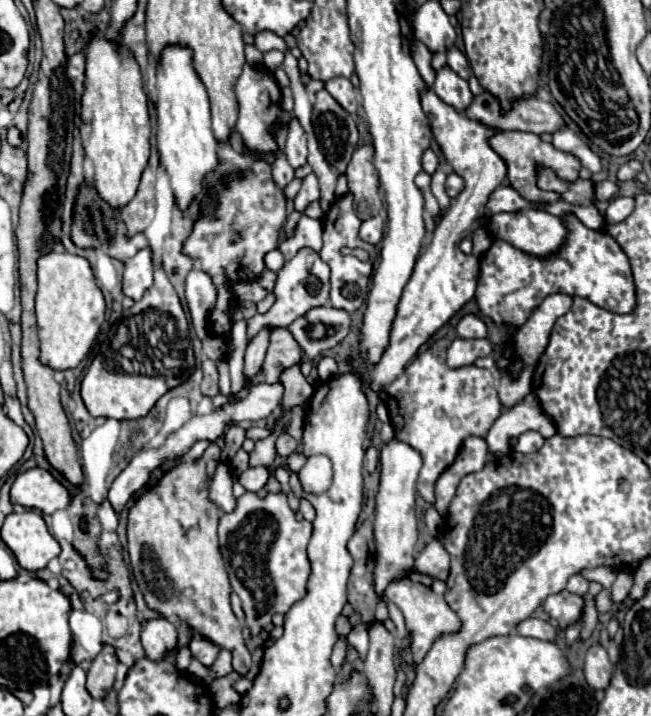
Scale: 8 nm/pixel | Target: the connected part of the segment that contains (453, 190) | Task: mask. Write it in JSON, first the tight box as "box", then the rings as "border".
{"box":[446,174,464,198],"border":[[[450,174],[448,176],[448,180],[446,180],[446,192],[448,192],[448,196],[450,198],[456,198],[460,192],[462,192],[462,188],[464,188],[464,180],[458,176],[458,174]]]}

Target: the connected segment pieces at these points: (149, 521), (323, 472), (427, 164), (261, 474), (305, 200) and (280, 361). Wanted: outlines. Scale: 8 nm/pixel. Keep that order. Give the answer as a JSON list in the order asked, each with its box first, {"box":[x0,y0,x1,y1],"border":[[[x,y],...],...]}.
[{"box":[128,444,252,675],"border":[[[210,444],[206,454],[202,454],[202,458],[194,460],[192,464],[178,464],[170,468],[168,472],[162,474],[156,486],[152,486],[140,498],[136,498],[128,514],[128,554],[134,578],[144,594],[146,604],[164,618],[170,614],[180,616],[186,624],[190,624],[190,628],[196,634],[212,640],[220,648],[232,650],[233,670],[243,675],[252,668],[252,658],[244,644],[242,626],[230,608],[230,582],[218,548],[216,528],[224,512],[208,498],[210,482],[218,464],[220,464],[220,448],[216,444]]]},{"box":[298,456,332,494],"border":[[[310,456],[304,468],[298,472],[304,492],[322,494],[332,484],[332,462],[326,456]]]},{"box":[422,148,438,174],"border":[[[428,148],[426,152],[424,152],[424,156],[422,156],[422,168],[424,168],[424,172],[428,172],[428,174],[434,174],[436,172],[436,168],[438,168],[438,156]]]},{"box":[238,466,268,492],"border":[[[258,466],[258,468],[248,468],[244,474],[240,474],[238,482],[240,482],[246,490],[250,490],[250,492],[258,492],[258,490],[262,490],[262,488],[266,486],[266,482],[268,482],[268,470],[262,468],[262,466]]]},{"box":[294,172,320,212],"border":[[[310,172],[310,174],[304,178],[302,188],[300,188],[300,192],[296,194],[296,198],[294,198],[294,208],[296,208],[298,212],[302,212],[312,200],[318,200],[318,198],[320,198],[318,178],[316,178],[314,172]]]},{"box":[262,328,304,384],"border":[[[274,328],[270,336],[270,348],[266,352],[266,360],[262,366],[266,382],[276,384],[280,374],[286,368],[300,364],[302,356],[304,356],[304,350],[294,340],[294,336],[286,328]]]}]

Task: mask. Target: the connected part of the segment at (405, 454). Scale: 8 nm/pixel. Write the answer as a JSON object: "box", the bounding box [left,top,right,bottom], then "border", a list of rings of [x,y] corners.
{"box":[374,438,422,596],"border":[[[392,438],[380,450],[380,490],[376,494],[376,570],[374,586],[378,596],[386,590],[390,580],[402,578],[414,566],[414,546],[418,538],[416,528],[416,478],[422,468],[422,456],[410,444]]]}

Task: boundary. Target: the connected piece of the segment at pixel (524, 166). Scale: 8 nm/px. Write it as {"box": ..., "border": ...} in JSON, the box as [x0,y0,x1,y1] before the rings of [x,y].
{"box":[488,130,582,200],"border":[[[518,130],[496,132],[496,134],[490,136],[488,144],[506,162],[506,166],[508,166],[508,182],[510,182],[510,186],[524,200],[560,200],[560,196],[556,196],[554,192],[544,192],[540,188],[536,188],[536,168],[540,164],[552,168],[562,180],[576,180],[578,178],[578,172],[582,168],[580,160],[574,154],[568,154],[568,152],[562,152],[562,150],[554,148],[550,142],[542,142],[542,138],[536,136],[536,134],[518,132]]]}

